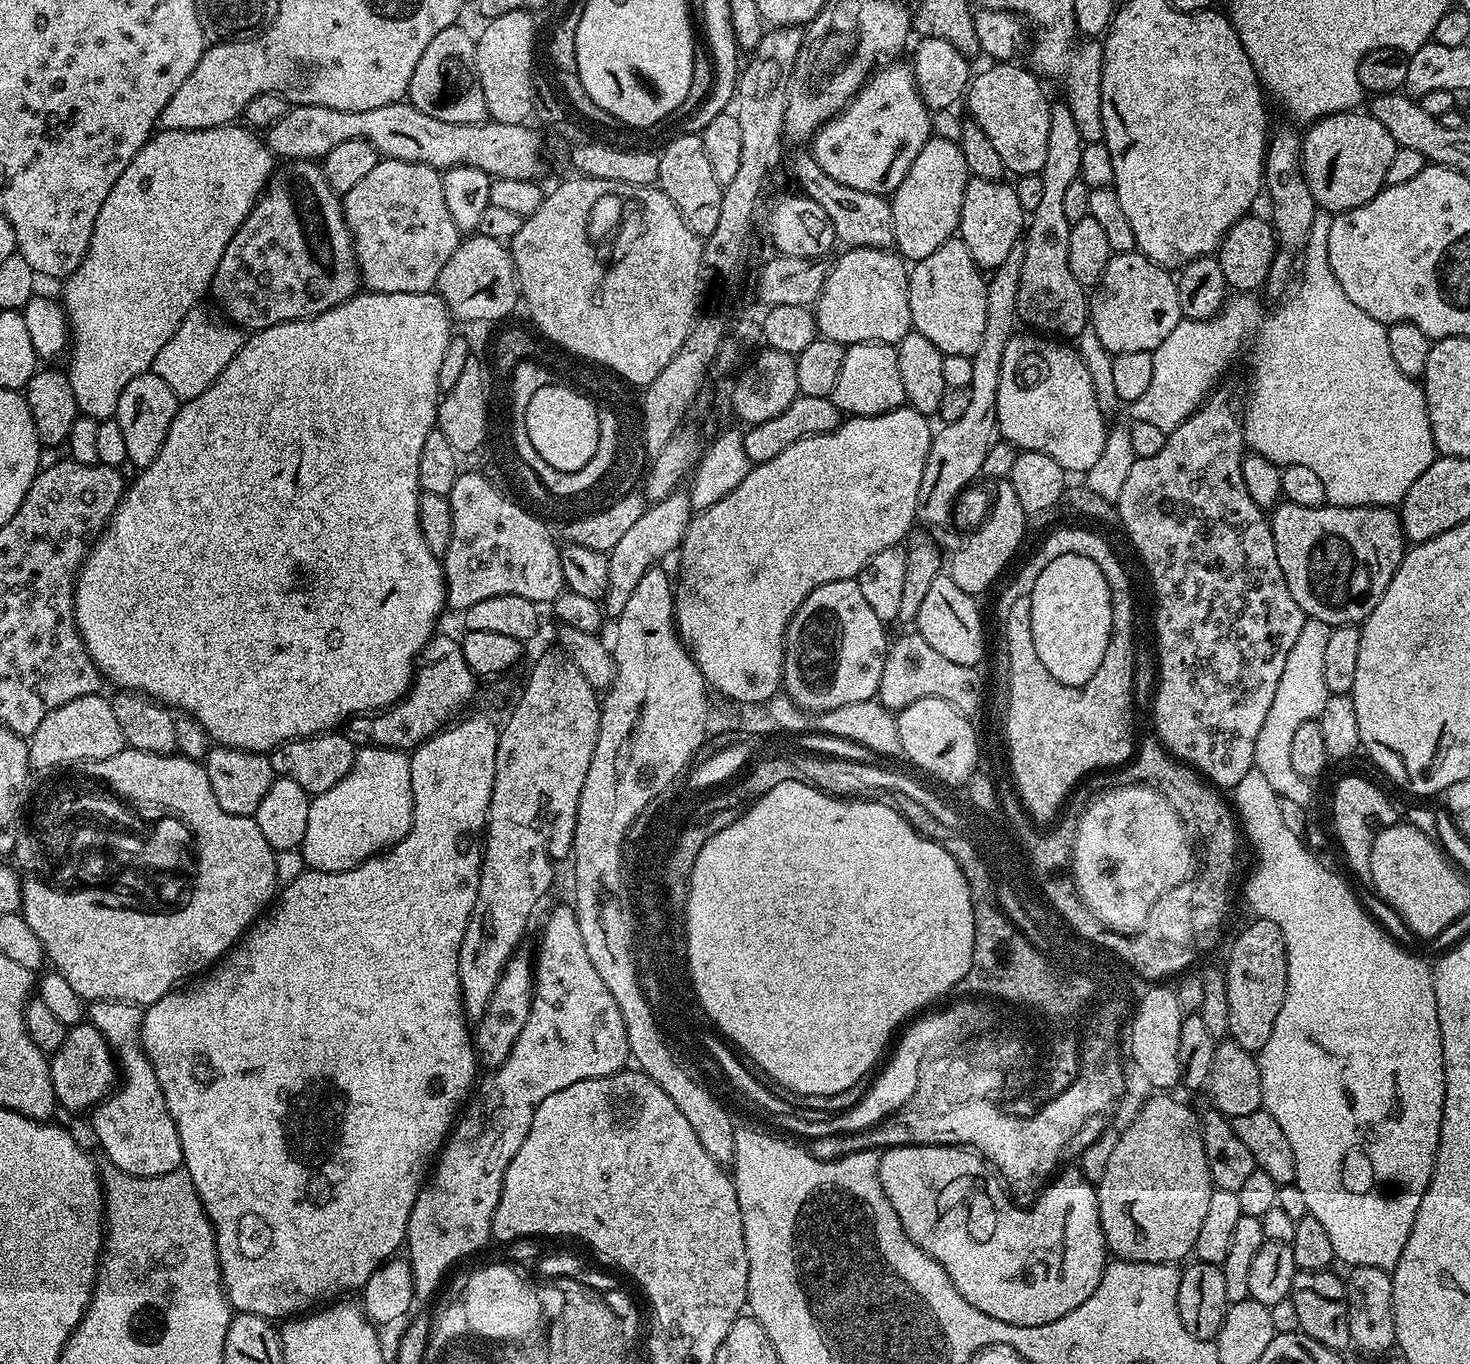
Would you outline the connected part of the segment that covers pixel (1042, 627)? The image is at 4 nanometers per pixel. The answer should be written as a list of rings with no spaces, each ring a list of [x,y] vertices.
[[[1080,555],[1050,562],[1047,571],[1038,573],[1027,610],[1026,620],[1032,624],[1040,660],[1068,684],[1088,680],[1104,656],[1104,644],[1108,644],[1108,588],[1104,588],[1096,564],[1080,560]]]

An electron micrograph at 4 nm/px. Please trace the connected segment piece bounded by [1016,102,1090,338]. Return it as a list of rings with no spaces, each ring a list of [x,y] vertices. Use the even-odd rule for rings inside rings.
[[[1066,102],[1052,104],[1050,110],[1050,139],[1046,142],[1046,162],[1039,172],[1042,178],[1042,203],[1030,214],[1023,237],[1024,257],[1022,278],[1018,278],[1017,317],[1029,324],[1029,329],[1040,334],[1060,338],[1076,336],[1089,327],[1090,300],[1085,285],[1070,274],[1070,230],[1064,201],[1070,182],[1080,176],[1084,139],[1074,122],[1074,114]],[[1085,292],[1085,296],[1084,296]]]

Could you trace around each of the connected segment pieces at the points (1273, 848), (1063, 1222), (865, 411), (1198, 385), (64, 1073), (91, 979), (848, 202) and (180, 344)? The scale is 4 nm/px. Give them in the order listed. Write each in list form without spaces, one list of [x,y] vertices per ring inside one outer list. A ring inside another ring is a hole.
[[[1253,766],[1240,781],[1230,789],[1230,803],[1238,817],[1242,836],[1252,843],[1252,852],[1256,855],[1256,869],[1248,876],[1244,884],[1244,900],[1256,911],[1262,920],[1274,922],[1282,930],[1282,938],[1288,955],[1288,977],[1286,978],[1286,998],[1278,1018],[1274,1018],[1274,1030],[1270,1030],[1270,1039],[1258,1054],[1260,1077],[1262,1078],[1262,1108],[1278,1122],[1290,1147],[1294,1152],[1296,1178],[1294,1183],[1302,1190],[1306,1198],[1308,1215],[1318,1218],[1334,1246],[1334,1254],[1339,1263],[1352,1268],[1358,1266],[1378,1266],[1393,1269],[1402,1250],[1406,1247],[1406,1238],[1418,1218],[1418,1206],[1422,1206],[1422,1194],[1430,1186],[1432,1171],[1436,1165],[1436,1151],[1442,1130],[1442,1110],[1446,1082],[1444,1081],[1444,1055],[1442,1054],[1442,1034],[1438,1026],[1438,1002],[1434,998],[1432,968],[1424,965],[1416,956],[1411,956],[1404,948],[1399,948],[1370,917],[1364,913],[1362,905],[1356,901],[1354,893],[1348,889],[1343,875],[1337,874],[1320,861],[1317,853],[1301,838],[1294,834],[1284,823],[1279,806],[1280,795],[1266,782],[1262,770]]]
[[[907,1144],[897,1148],[886,1148],[880,1152],[882,1190],[886,1190],[886,1198],[890,1198],[890,1206],[894,1206],[894,1214],[898,1214],[908,1237],[922,1251],[930,1254],[930,1258],[934,1258],[934,1262],[938,1262],[938,1266],[942,1266],[942,1270],[946,1270],[950,1282],[954,1282],[958,1294],[962,1294],[962,1298],[966,1298],[966,1302],[970,1302],[970,1306],[978,1306],[978,1310],[982,1310],[982,1314],[990,1314],[990,1318],[998,1318],[998,1322],[1010,1322],[1014,1326],[1046,1326],[1046,1322],[1058,1322],[1058,1318],[1066,1318],[1066,1314],[1070,1314],[1070,1310],[1078,1310],[1078,1306],[1082,1306],[1082,1302],[1086,1302],[1086,1298],[1090,1298],[1090,1294],[1094,1294],[1094,1290],[1098,1290],[1098,1282],[1102,1282],[1104,1267],[1110,1263],[1108,1243],[1102,1234],[1102,1222],[1098,1214],[1096,1184],[1087,1180],[1083,1172],[1079,1170],[1063,1172],[1061,1171],[1045,1187],[1031,1207],[1017,1206],[1010,1199],[1009,1193],[1002,1187],[1001,1181],[990,1171],[983,1155],[971,1147],[955,1144]]]
[[[858,342],[845,347],[842,370],[830,397],[832,405],[845,417],[877,416],[905,407],[906,390],[902,390],[902,374],[898,371],[896,345],[882,342]]]
[[[1323,210],[1317,211],[1314,224],[1310,226],[1310,238],[1304,247],[1302,267],[1298,273],[1298,283],[1295,285],[1294,295],[1285,299],[1279,306],[1273,307],[1276,308],[1273,312],[1264,312],[1263,306],[1255,300],[1257,298],[1255,295],[1236,294],[1225,300],[1224,307],[1220,309],[1220,312],[1208,320],[1182,318],[1178,322],[1178,326],[1174,326],[1174,330],[1170,330],[1170,338],[1166,338],[1166,342],[1162,342],[1162,346],[1158,346],[1152,353],[1154,378],[1150,382],[1150,390],[1146,390],[1146,394],[1142,394],[1142,398],[1136,400],[1134,416],[1136,420],[1145,420],[1158,426],[1158,430],[1162,430],[1166,434],[1172,432],[1190,413],[1196,411],[1208,399],[1210,393],[1217,387],[1216,379],[1227,370],[1228,363],[1243,348],[1248,348],[1249,354],[1252,355],[1252,393],[1249,394],[1248,400],[1246,396],[1246,403],[1242,408],[1245,445],[1262,458],[1280,465],[1281,469],[1290,466],[1306,466],[1310,470],[1314,470],[1314,474],[1318,474],[1318,479],[1322,481],[1322,486],[1326,486],[1326,498],[1329,505],[1337,508],[1396,506],[1404,499],[1406,490],[1410,490],[1410,486],[1414,486],[1418,474],[1422,474],[1422,470],[1426,470],[1438,459],[1434,434],[1430,430],[1430,418],[1426,410],[1426,398],[1423,387],[1413,377],[1402,374],[1402,370],[1398,370],[1398,366],[1394,366],[1394,358],[1390,355],[1387,327],[1379,324],[1374,318],[1370,318],[1370,314],[1366,314],[1366,310],[1358,310],[1358,306],[1354,306],[1354,302],[1350,302],[1350,298],[1346,298],[1346,290],[1342,290],[1342,286],[1338,286],[1338,278],[1334,278],[1334,270],[1330,270],[1328,261],[1328,227],[1331,225],[1332,216]]]
[[[81,1022],[69,1027],[62,1046],[51,1053],[50,1078],[61,1109],[87,1113],[113,1091],[118,1080],[118,1061],[104,1035],[90,1022]]]
[[[126,746],[114,754],[114,758],[95,761],[94,768],[100,779],[96,789],[72,792],[60,774],[52,774],[49,780],[37,786],[33,796],[31,793],[26,815],[18,825],[14,853],[22,890],[19,913],[38,936],[45,957],[50,964],[52,960],[51,967],[70,982],[70,990],[74,990],[81,1000],[113,1000],[147,1006],[158,1002],[158,998],[181,982],[211,969],[273,903],[278,892],[276,852],[270,842],[266,842],[262,830],[258,830],[255,818],[226,814],[226,810],[218,806],[218,798],[214,798],[214,790],[210,790],[210,778],[199,760],[179,754],[150,754]],[[156,770],[176,770],[176,790],[182,796],[182,813],[171,813],[170,816],[186,832],[192,876],[158,878],[155,874],[136,874],[141,871],[136,854],[138,844],[146,844],[158,828],[156,824],[150,824],[146,816],[139,820],[137,809],[120,796],[123,792],[140,792],[140,778],[146,778],[148,772],[156,774]]]
[[[811,151],[798,153],[792,162],[792,172],[801,192],[815,207],[825,211],[828,221],[834,226],[836,239],[847,247],[889,249],[894,243],[891,203],[880,195],[854,187],[842,186],[830,178]]]
[[[194,310],[184,319],[182,326],[174,330],[174,338],[158,350],[158,358],[154,358],[151,367],[151,371],[156,372],[181,401],[192,400],[205,392],[216,381],[218,374],[226,370],[242,343],[241,329],[219,319],[211,320],[200,311]]]

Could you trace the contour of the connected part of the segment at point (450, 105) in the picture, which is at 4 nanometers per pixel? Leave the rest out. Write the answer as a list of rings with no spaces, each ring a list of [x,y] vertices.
[[[454,23],[446,30],[441,30],[426,46],[422,58],[418,58],[418,66],[414,66],[414,78],[410,78],[407,99],[422,114],[430,114],[430,118],[442,118],[442,122],[458,122],[459,124],[482,124],[489,119],[488,108],[484,104],[482,86],[476,79],[476,42],[473,33],[460,28]]]

